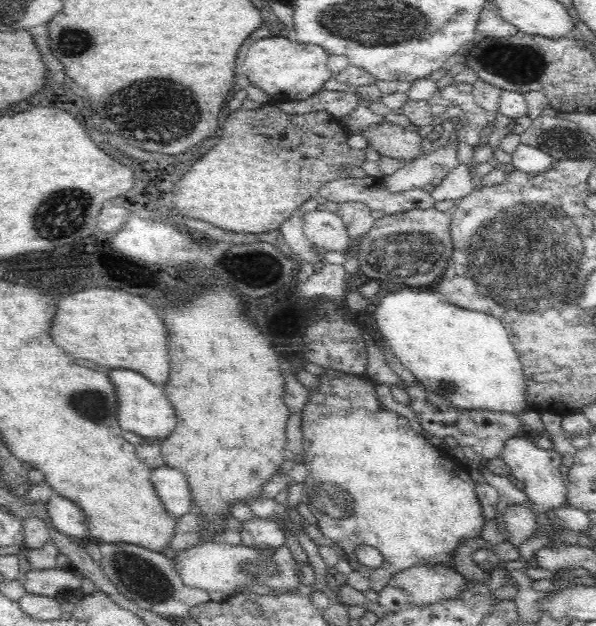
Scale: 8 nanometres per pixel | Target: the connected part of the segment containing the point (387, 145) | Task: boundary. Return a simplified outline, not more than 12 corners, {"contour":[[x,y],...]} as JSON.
{"contour":[[384,120],[358,131],[382,156],[412,161],[423,132]]}

